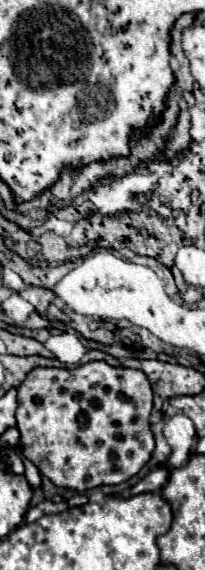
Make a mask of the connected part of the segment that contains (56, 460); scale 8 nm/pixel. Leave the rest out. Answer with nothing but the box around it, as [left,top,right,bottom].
[17,361,155,493]

